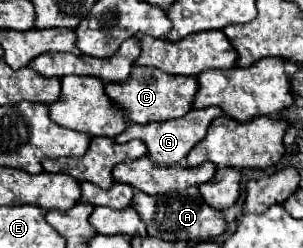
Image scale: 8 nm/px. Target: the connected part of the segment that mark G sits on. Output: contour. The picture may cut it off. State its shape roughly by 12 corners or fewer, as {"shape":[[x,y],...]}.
{"shape":[[217,106],[145,124],[147,158],[179,164],[221,116]]}

